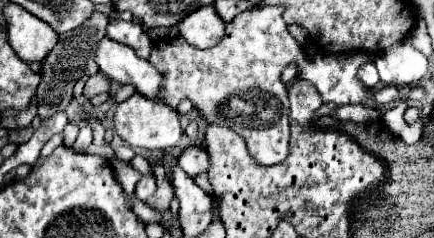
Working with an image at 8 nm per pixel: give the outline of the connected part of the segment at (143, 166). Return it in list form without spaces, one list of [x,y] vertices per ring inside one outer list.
[[[136,157],[136,167],[142,171],[142,179],[136,185],[136,197],[146,201],[154,191],[156,191],[156,181],[152,175],[152,165],[144,157]]]

